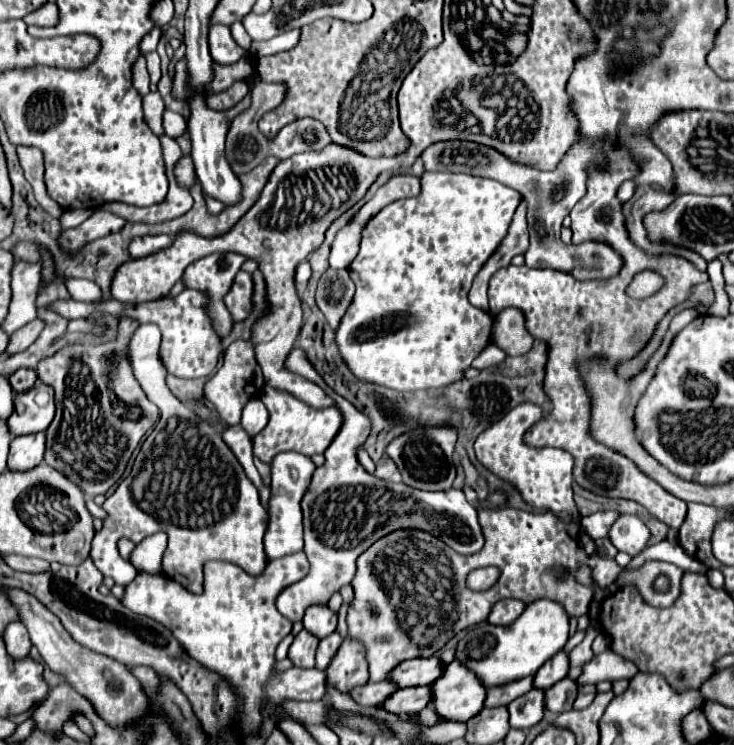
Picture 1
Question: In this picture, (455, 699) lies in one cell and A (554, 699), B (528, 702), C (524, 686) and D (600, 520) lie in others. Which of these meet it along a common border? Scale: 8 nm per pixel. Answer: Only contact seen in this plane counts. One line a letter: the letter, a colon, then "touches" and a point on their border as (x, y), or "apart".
A: apart
B: apart
C: touches (484, 697)
D: apart

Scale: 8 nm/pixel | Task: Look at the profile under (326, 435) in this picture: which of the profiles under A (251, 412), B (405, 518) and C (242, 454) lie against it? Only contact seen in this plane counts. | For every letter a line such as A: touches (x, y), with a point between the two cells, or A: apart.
A: touches (268, 416)
B: touches (339, 430)
C: touches (252, 447)

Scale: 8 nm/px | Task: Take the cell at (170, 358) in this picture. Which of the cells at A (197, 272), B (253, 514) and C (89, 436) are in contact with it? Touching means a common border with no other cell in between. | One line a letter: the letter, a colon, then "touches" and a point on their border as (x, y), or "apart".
A: touches (206, 310)
B: touches (160, 343)
C: touches (131, 318)

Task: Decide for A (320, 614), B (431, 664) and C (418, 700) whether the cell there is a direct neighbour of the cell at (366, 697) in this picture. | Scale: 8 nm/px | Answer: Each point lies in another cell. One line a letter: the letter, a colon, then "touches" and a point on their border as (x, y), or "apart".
A: apart
B: touches (394, 682)
C: touches (388, 697)

